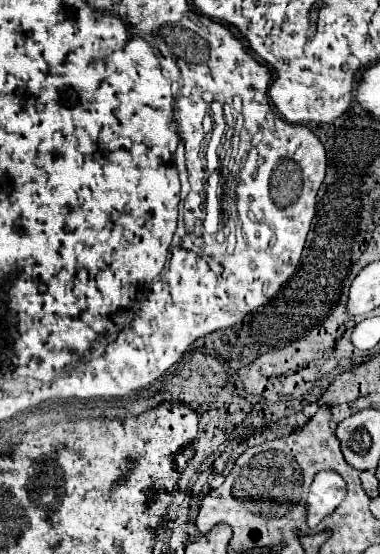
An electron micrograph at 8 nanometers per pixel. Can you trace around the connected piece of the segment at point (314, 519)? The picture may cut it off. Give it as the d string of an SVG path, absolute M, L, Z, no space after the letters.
M320 471L314 477L306 505L308 505L308 525L316 527L328 513L332 513L344 499L346 485L344 479L334 471Z

